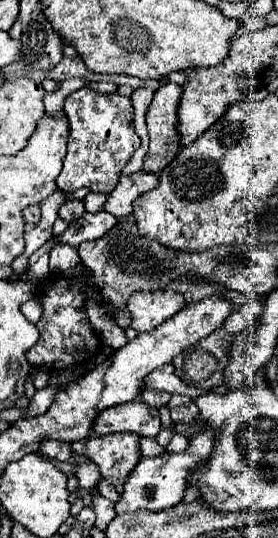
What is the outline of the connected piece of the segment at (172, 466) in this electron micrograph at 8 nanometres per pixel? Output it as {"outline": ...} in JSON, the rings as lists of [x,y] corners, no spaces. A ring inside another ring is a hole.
{"outline":[[[201,433],[199,437],[191,439],[193,443],[187,447],[185,453],[163,453],[159,457],[141,457],[141,461],[135,465],[131,475],[125,481],[125,491],[115,505],[115,511],[127,513],[127,511],[163,511],[169,507],[175,507],[185,493],[185,477],[191,467],[197,465],[203,457],[209,455],[213,449],[213,435]]]}

